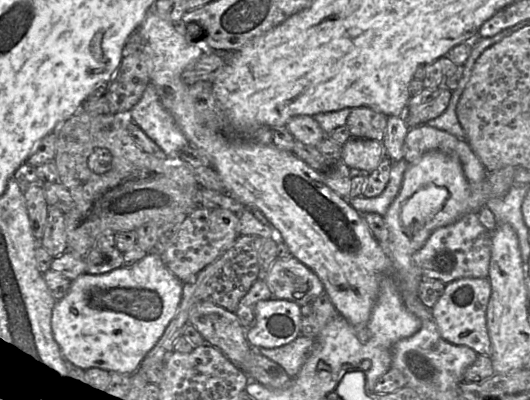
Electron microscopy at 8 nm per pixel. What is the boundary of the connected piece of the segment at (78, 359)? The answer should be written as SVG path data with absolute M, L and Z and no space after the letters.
M148 253L132 266L121 266L103 274L82 274L71 281L68 293L56 300L51 330L63 362L79 372L102 373L112 378L131 378L157 344L174 318L181 302L184 283L164 264L162 256Z

